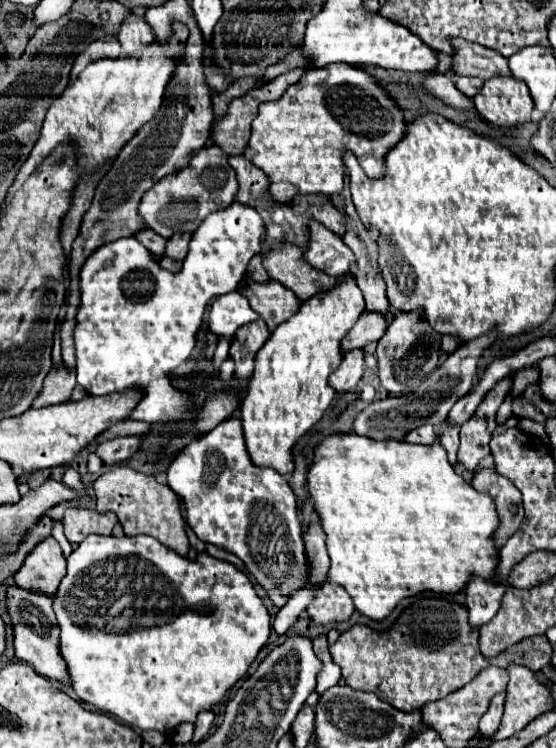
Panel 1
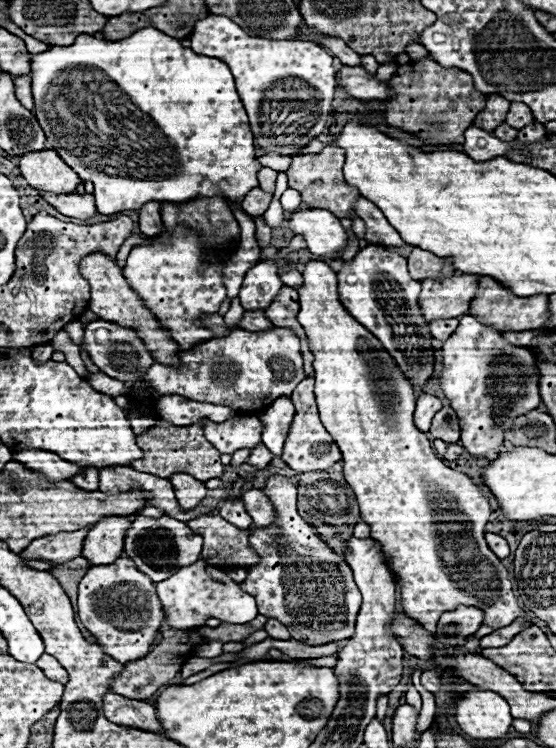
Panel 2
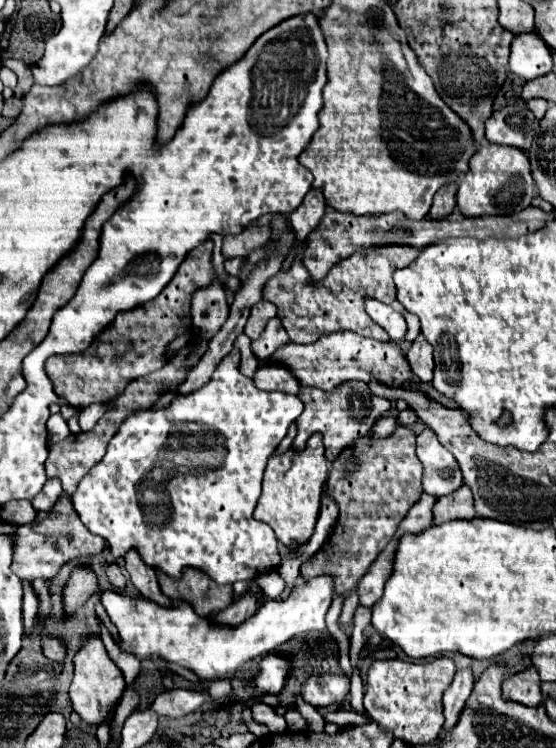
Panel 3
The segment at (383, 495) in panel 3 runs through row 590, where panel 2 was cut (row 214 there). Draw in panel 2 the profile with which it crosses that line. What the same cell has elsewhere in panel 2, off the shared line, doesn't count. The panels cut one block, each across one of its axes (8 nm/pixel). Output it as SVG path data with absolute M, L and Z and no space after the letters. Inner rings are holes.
M328 144L318 154L306 154L306 156L294 156L292 166L286 170L288 174L288 186L298 190L302 194L302 206L304 208L324 208L336 214L338 218L350 218L354 214L354 200L358 200L360 192L358 188L346 184L342 176L346 152L338 144Z

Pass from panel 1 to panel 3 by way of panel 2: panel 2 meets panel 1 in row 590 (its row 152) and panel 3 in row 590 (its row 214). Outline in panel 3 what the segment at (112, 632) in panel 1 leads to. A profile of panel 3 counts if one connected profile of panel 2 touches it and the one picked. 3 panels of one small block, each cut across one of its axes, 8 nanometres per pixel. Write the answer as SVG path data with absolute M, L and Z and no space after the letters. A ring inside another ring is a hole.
M322 574L300 586L296 584L286 600L266 602L252 618L248 618L248 622L236 628L222 628L212 624L210 620L200 618L186 602L178 602L170 608L164 608L146 598L130 598L126 594L106 590L102 596L102 604L112 624L118 628L118 646L122 650L138 656L140 660L158 656L166 662L186 666L200 678L200 682L208 684L212 680L232 676L242 664L274 652L280 644L288 642L296 634L318 632L326 638L333 638L324 622L332 598L334 578L326 578L326 574Z

